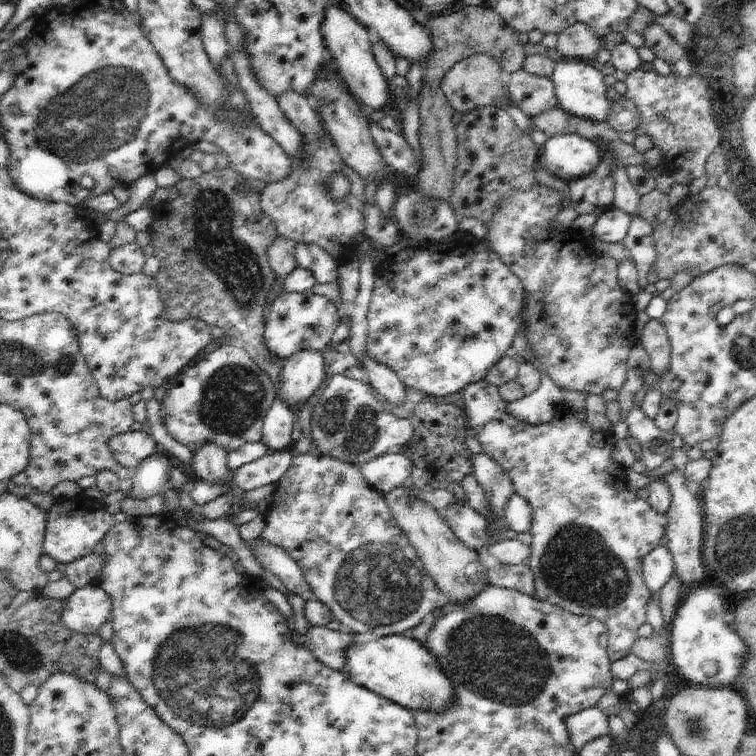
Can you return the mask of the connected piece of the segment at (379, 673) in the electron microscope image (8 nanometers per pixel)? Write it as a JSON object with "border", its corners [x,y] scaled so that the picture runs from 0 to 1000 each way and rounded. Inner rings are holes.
{"border":[[[509,841],[491,849],[464,847],[456,860],[456,886],[464,902],[483,907],[485,913],[544,939],[544,942],[575,942],[583,944],[591,939],[591,931],[599,926],[597,902],[583,889],[578,870],[554,849],[533,841]]]}

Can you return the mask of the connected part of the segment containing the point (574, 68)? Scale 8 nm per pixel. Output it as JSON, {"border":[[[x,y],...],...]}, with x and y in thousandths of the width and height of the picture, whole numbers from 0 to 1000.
{"border":[[[739,79],[734,82],[734,90],[729,95],[729,108],[734,114],[734,130],[737,130],[737,143],[747,146],[750,151],[766,153],[766,156],[779,156],[787,161],[800,161],[806,143],[808,143],[808,132],[800,130],[800,116],[798,114],[798,98],[792,93],[787,93],[784,87],[779,87],[771,79]]]}

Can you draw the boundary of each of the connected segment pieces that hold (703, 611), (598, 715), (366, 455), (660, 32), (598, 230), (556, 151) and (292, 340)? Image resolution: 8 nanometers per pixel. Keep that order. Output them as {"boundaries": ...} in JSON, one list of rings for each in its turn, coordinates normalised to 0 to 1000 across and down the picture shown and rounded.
{"boundaries":[[[[922,772],[911,783],[903,786],[898,802],[893,804],[893,815],[885,825],[885,865],[896,884],[896,889],[911,899],[911,907],[927,910],[959,910],[970,899],[978,899],[980,881],[985,878],[988,854],[985,849],[970,836],[970,828],[956,823],[959,812],[956,786],[951,775],[933,775]]],[[[787,934],[787,937],[776,937],[761,947],[753,947],[750,968],[753,968],[755,987],[761,987],[761,995],[766,995],[782,979],[806,974],[803,944]]],[[[438,497],[422,532],[417,534],[414,545],[411,545],[411,582],[419,585],[419,593],[425,601],[433,601],[438,606],[446,606],[456,614],[467,614],[467,616],[480,616],[483,611],[491,611],[493,606],[501,606],[507,601],[512,601],[517,593],[533,593],[538,585],[546,585],[546,563],[538,556],[525,556],[515,540],[509,534],[504,534],[496,521],[493,513],[485,505],[478,503],[467,503],[459,497]]],[[[861,29],[856,32],[856,37],[848,42],[853,61],[866,71],[866,77],[880,79],[885,87],[893,85],[898,77],[906,77],[906,66],[901,63],[898,56],[893,56],[893,50],[888,50],[874,32]]],[[[803,275],[790,286],[790,296],[784,299],[782,317],[792,315],[798,320],[824,320],[835,299],[835,286],[816,275]]],[[[731,180],[718,190],[718,201],[710,209],[731,233],[758,241],[779,233],[795,214],[795,201],[787,188],[771,180]]],[[[372,386],[361,402],[356,402],[356,413],[351,421],[351,439],[348,439],[348,458],[353,466],[361,466],[361,471],[369,471],[372,476],[380,476],[393,463],[419,463],[425,466],[430,458],[438,455],[440,439],[448,431],[446,407],[440,399],[435,399],[430,392],[409,386],[398,389],[380,389]]]]}

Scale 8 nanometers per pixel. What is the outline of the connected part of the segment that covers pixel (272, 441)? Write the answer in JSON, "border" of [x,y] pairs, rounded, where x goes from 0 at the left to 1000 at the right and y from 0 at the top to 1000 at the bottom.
{"border":[[[364,526],[358,540],[353,542],[353,550],[348,556],[348,585],[356,590],[356,598],[380,595],[385,585],[385,563],[390,558],[390,548],[382,537],[377,537],[372,529]]]}

